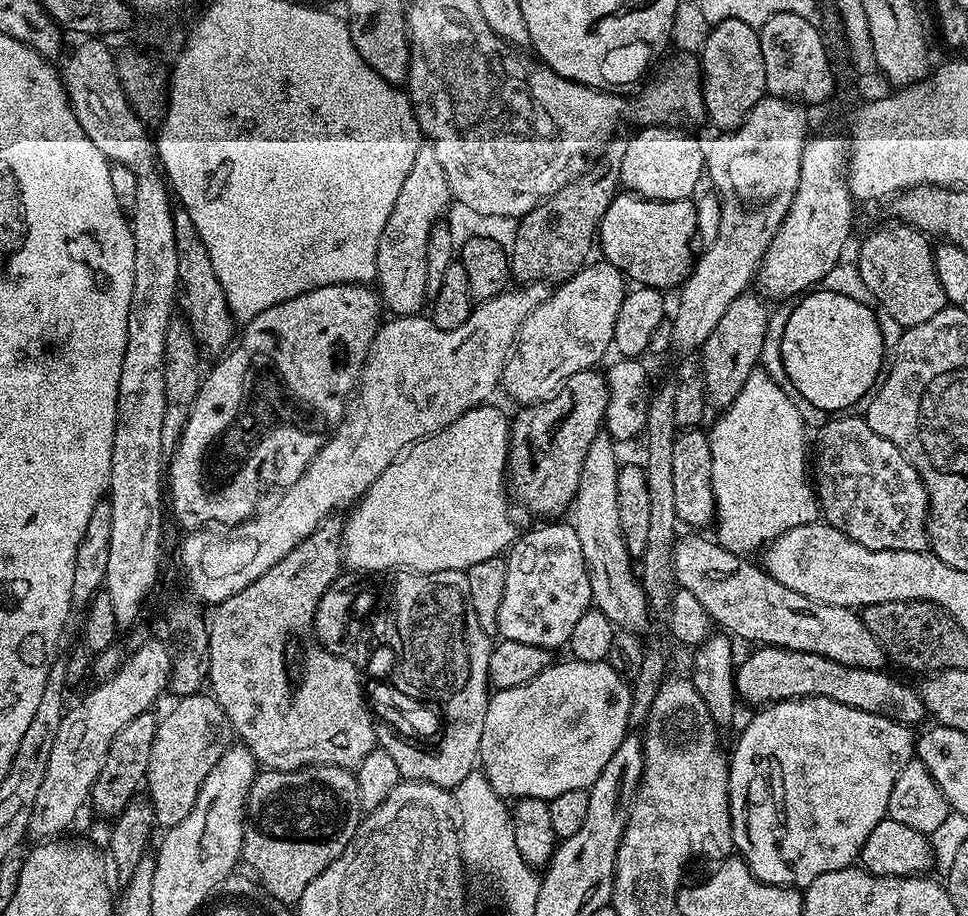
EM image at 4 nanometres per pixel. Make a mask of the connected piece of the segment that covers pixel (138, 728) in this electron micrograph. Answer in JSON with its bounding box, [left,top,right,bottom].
[90,710,158,818]

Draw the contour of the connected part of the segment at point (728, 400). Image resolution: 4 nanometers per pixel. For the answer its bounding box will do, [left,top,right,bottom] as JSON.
[698,294,769,410]

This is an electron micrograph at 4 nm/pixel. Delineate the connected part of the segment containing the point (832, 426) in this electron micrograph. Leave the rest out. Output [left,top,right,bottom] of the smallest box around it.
[814,414,928,552]

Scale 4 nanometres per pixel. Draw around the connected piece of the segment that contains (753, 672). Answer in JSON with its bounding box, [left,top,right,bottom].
[734,646,926,726]

